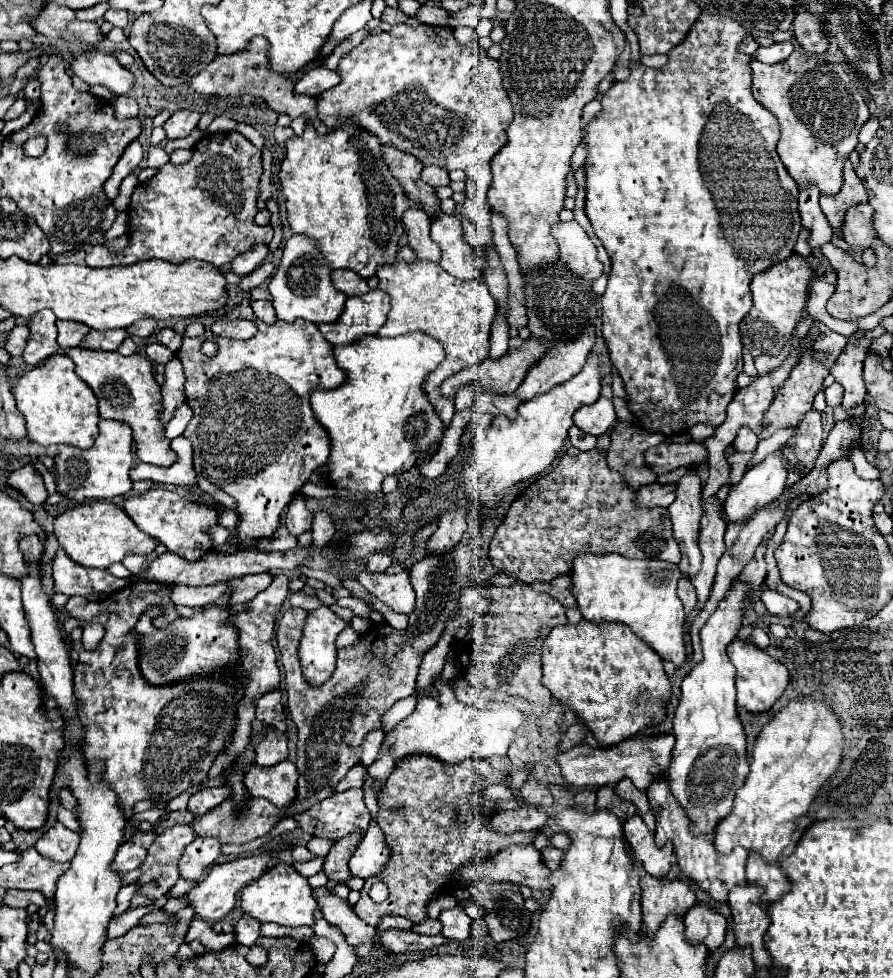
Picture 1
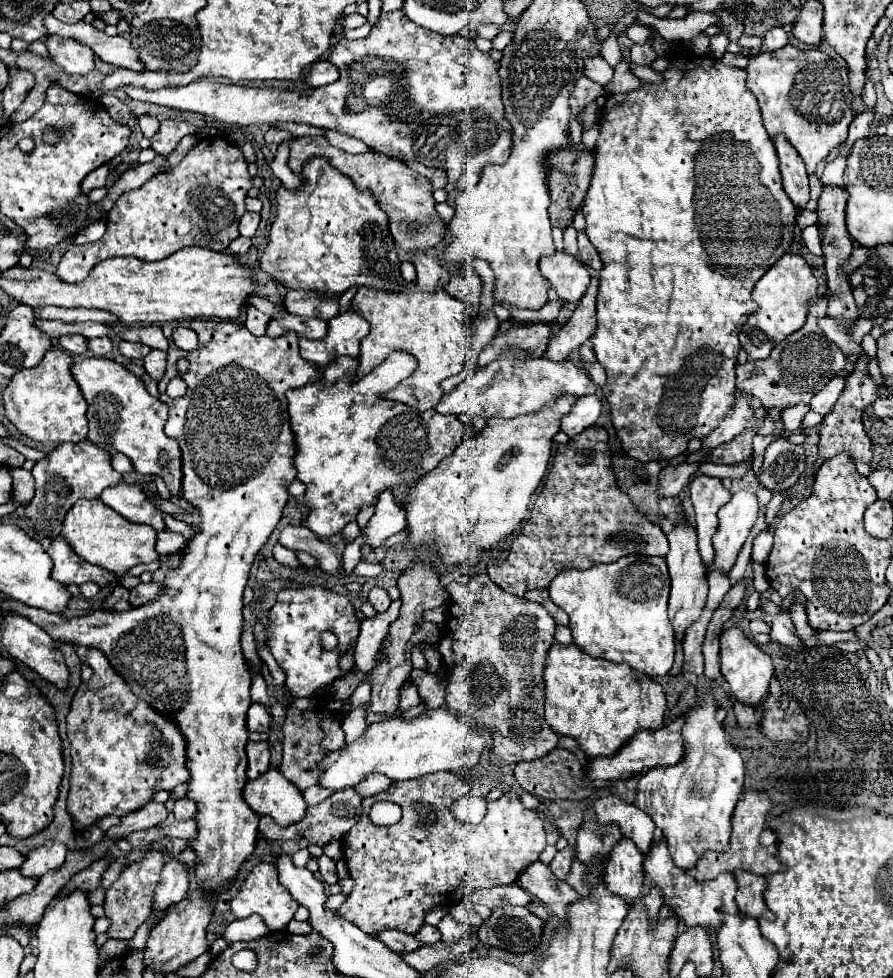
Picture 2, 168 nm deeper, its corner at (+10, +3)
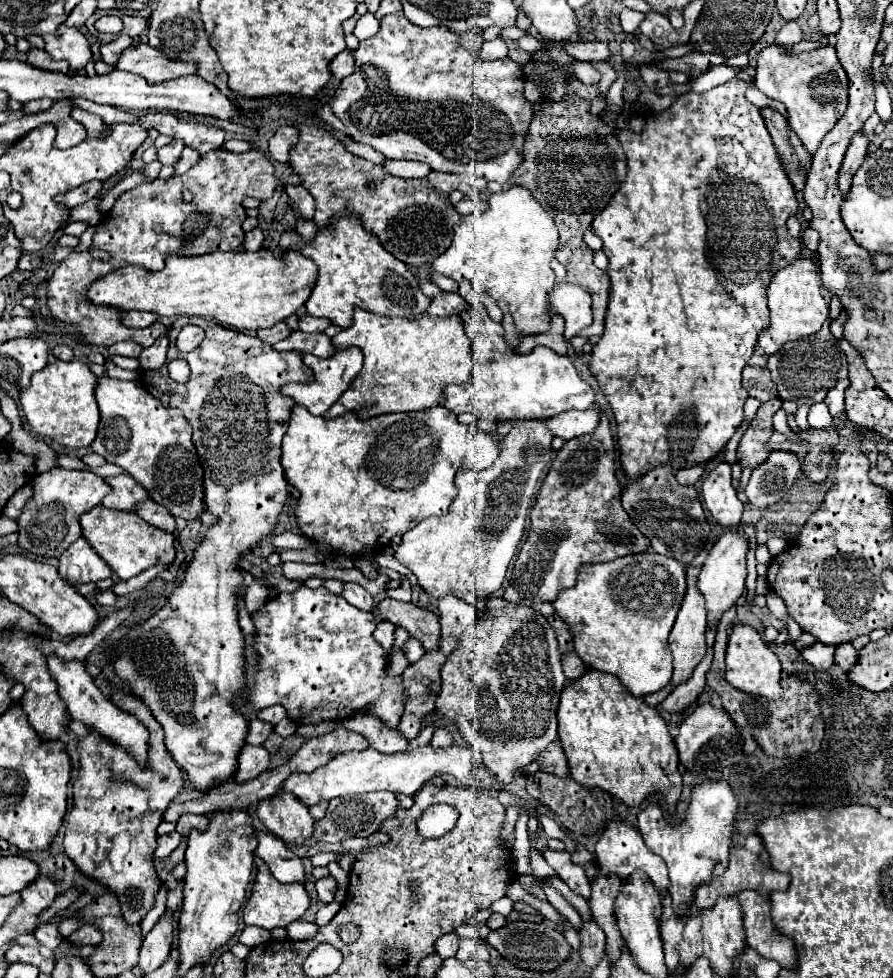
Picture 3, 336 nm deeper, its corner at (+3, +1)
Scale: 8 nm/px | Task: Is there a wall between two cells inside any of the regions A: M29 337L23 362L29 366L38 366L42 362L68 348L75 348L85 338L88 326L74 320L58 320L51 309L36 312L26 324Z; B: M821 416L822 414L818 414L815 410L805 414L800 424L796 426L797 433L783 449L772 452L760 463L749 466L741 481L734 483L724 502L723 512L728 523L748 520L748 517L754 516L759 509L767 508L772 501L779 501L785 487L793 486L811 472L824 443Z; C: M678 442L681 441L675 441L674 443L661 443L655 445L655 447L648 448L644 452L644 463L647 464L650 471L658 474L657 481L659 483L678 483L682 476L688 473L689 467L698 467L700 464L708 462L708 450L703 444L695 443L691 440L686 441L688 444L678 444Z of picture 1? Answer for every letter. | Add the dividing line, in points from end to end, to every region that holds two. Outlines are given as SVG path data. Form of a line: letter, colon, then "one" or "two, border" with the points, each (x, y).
A: two, border (56, 319), (56, 341), (61, 350)
B: two, border (783, 449), (781, 452), (786, 463), (786, 486)
C: two, border (687, 469), (681, 466), (658, 475)

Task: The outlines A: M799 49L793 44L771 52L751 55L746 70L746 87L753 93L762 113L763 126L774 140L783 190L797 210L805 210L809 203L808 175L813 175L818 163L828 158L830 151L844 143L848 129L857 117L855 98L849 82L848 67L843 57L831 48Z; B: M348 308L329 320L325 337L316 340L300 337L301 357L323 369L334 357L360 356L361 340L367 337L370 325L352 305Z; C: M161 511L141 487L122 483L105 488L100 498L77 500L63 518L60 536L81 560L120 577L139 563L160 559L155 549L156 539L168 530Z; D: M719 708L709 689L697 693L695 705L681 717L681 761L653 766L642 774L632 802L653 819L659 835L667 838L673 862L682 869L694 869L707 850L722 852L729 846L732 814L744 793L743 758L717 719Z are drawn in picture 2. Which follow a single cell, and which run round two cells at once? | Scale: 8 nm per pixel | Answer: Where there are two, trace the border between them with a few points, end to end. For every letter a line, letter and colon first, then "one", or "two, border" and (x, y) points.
A: two, border (775, 140), (778, 135), (781, 135), (795, 149), (808, 174)
B: one
C: two, border (100, 498), (126, 519), (148, 524), (157, 534)
D: one

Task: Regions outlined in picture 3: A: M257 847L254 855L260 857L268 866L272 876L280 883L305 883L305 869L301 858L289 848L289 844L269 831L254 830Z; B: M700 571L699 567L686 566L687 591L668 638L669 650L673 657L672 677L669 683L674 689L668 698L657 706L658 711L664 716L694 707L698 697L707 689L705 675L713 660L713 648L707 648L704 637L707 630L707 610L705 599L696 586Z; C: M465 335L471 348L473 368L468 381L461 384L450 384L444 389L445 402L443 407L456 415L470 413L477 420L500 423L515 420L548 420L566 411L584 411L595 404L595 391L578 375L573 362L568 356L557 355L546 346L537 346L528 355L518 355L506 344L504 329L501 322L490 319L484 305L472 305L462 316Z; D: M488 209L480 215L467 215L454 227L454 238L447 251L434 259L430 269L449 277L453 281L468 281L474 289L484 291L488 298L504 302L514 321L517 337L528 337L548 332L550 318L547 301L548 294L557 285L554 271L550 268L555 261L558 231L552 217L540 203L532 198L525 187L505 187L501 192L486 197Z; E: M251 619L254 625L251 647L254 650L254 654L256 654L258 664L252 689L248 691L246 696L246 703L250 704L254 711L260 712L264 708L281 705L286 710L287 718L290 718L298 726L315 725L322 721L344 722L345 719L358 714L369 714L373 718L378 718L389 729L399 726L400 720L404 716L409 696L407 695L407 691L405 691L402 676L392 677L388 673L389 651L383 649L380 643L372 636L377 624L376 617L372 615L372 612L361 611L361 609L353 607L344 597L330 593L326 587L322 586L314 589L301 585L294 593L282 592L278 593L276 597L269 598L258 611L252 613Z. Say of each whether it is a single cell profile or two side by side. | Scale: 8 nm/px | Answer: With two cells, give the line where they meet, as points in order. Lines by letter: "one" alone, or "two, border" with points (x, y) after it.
A: one
B: two, border (707, 648), (701, 661), (691, 672), (691, 675), (674, 688)
C: one
D: one
E: one

